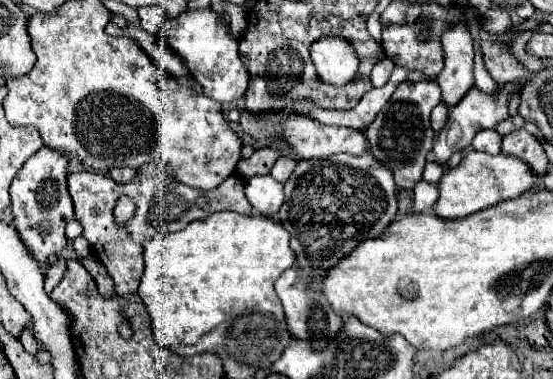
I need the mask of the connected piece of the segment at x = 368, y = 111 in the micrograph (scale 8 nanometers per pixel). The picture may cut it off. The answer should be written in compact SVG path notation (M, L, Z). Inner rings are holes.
M395 67L391 77L389 77L389 85L383 85L379 89L371 89L369 93L365 93L365 97L351 111L321 109L321 107L315 107L313 103L307 103L307 101L291 101L291 109L307 113L307 115L311 115L313 119L317 119L319 123L325 123L325 125L341 125L341 127L353 127L357 131L365 131L367 125L371 125L375 115L389 101L389 97L393 95L395 87L401 81L405 81L407 73L409 73L407 69Z

